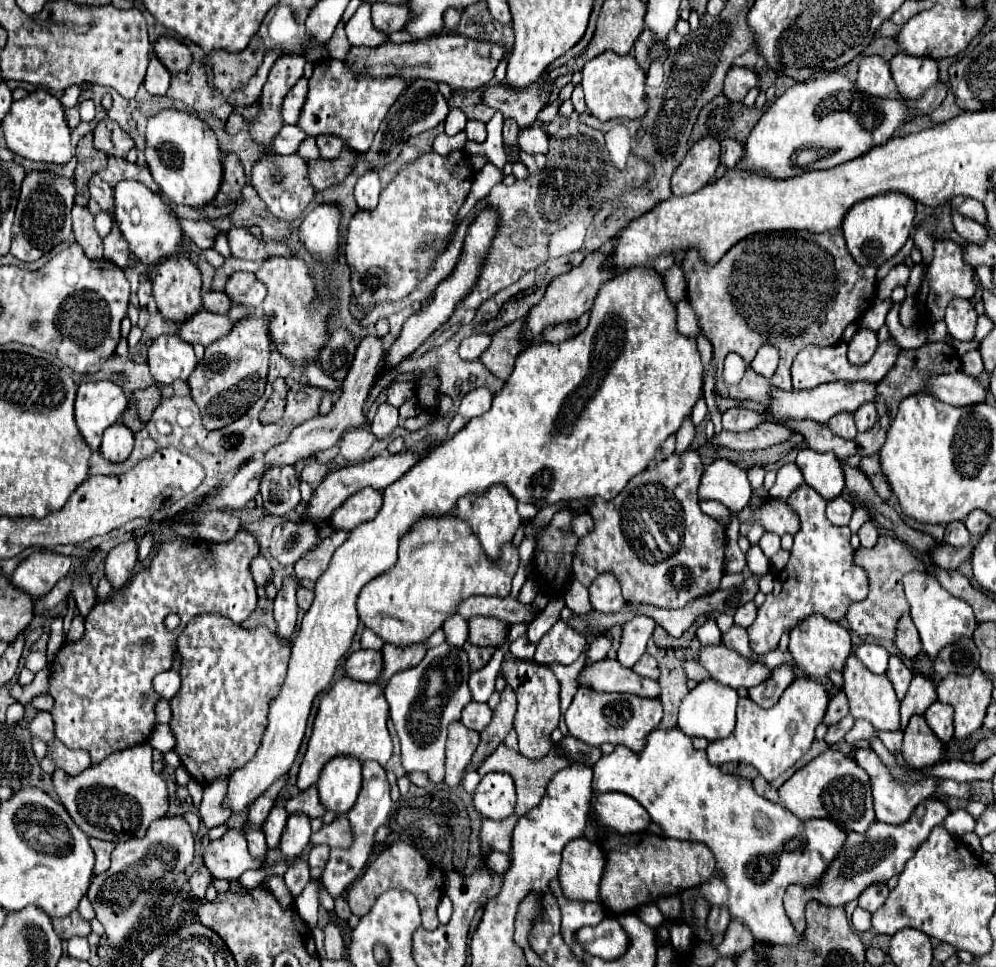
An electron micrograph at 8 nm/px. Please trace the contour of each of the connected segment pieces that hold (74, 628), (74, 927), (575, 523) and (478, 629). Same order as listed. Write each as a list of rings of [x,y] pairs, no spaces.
[[[81,615],[73,617],[71,629],[69,629],[69,635],[67,635],[67,641],[79,641],[79,639],[83,637],[83,631],[85,631],[85,627],[83,627],[83,617],[81,617]]]
[[[73,911],[71,915],[67,917],[61,917],[61,919],[53,919],[53,927],[55,927],[55,933],[67,941],[75,935],[79,937],[87,937],[91,933],[91,927],[89,927],[89,921],[85,921],[79,911]]]
[[[579,513],[573,521],[571,521],[571,531],[577,535],[577,537],[583,537],[587,535],[589,531],[593,531],[593,519],[589,513]]]
[[[491,617],[469,619],[469,641],[473,645],[489,645],[499,649],[509,639],[509,627],[511,625]]]

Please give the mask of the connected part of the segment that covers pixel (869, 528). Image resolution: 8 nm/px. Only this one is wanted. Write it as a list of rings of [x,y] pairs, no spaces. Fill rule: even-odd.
[[[867,521],[867,523],[863,523],[863,527],[859,529],[857,535],[859,535],[859,539],[861,539],[861,545],[867,547],[867,549],[871,549],[871,547],[875,547],[875,543],[877,543],[879,531],[877,531],[877,527],[875,527],[873,521]]]

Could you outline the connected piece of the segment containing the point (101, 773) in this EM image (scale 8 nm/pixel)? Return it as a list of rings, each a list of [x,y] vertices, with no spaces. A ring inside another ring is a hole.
[[[141,743],[131,749],[111,753],[107,759],[87,767],[75,777],[65,771],[55,771],[53,785],[61,797],[61,803],[85,835],[119,843],[131,837],[143,837],[151,821],[167,815],[167,785],[151,765],[153,747],[149,743]]]

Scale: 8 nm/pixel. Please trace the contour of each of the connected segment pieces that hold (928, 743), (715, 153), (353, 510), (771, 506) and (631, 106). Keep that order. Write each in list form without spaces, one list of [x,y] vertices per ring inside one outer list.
[[[913,715],[909,719],[909,725],[903,731],[903,755],[905,761],[913,767],[925,767],[941,763],[943,757],[943,743],[935,739],[933,731],[929,731],[929,725],[925,723],[923,715]]]
[[[703,137],[699,139],[681,165],[673,171],[671,177],[671,191],[675,195],[687,195],[693,191],[699,191],[709,183],[713,173],[719,167],[721,154],[720,141],[713,137]]]
[[[365,487],[353,493],[351,499],[347,499],[343,505],[337,507],[337,511],[331,515],[331,525],[335,529],[353,531],[357,525],[371,521],[379,513],[381,503],[383,503],[383,493],[373,487]]]
[[[769,499],[769,503],[763,503],[761,509],[751,511],[749,507],[745,507],[739,513],[739,521],[759,521],[765,531],[777,533],[777,535],[795,535],[799,531],[799,515],[785,503],[779,499]]]
[[[607,51],[587,61],[583,67],[581,85],[585,89],[587,109],[599,121],[609,121],[617,117],[641,119],[649,109],[645,95],[645,71],[639,67],[633,55],[615,55],[613,51]]]

